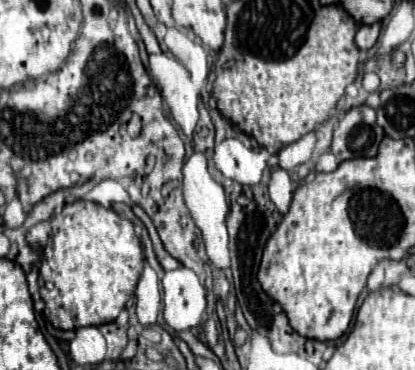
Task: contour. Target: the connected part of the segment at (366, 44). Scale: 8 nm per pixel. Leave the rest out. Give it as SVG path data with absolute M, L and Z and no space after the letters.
M374 22L374 24L370 24L370 26L360 26L358 32L356 32L354 42L356 42L356 46L358 46L360 50L370 50L370 48L376 44L378 34L380 34L380 24L378 24L378 22Z

